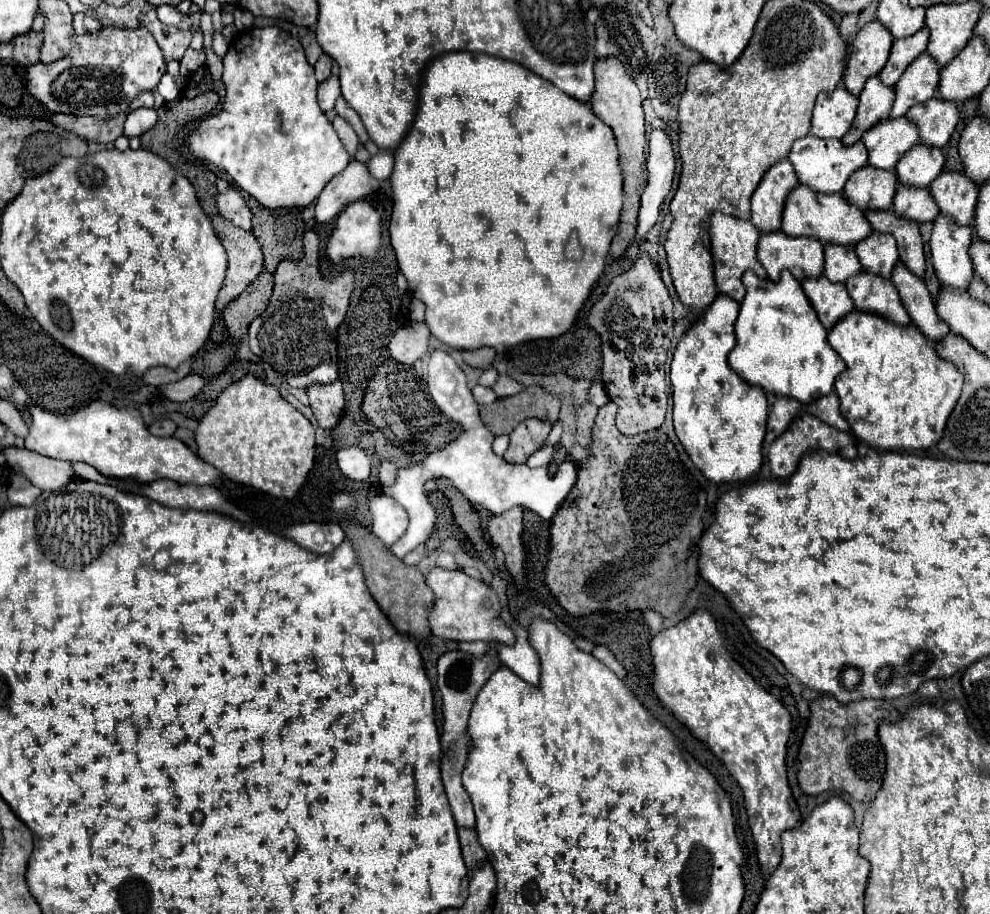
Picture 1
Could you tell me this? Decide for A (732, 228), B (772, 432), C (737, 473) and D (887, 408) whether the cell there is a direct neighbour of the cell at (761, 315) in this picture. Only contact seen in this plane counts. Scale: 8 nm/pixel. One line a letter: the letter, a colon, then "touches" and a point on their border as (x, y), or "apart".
A: touches (743, 282)
B: touches (793, 399)
C: touches (731, 351)
D: touches (840, 358)

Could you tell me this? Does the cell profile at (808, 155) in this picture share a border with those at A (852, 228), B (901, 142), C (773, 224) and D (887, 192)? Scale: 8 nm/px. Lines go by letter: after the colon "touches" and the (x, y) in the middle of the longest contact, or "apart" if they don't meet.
A: touches (817, 192)
B: touches (866, 149)
C: touches (792, 169)
D: touches (850, 175)

